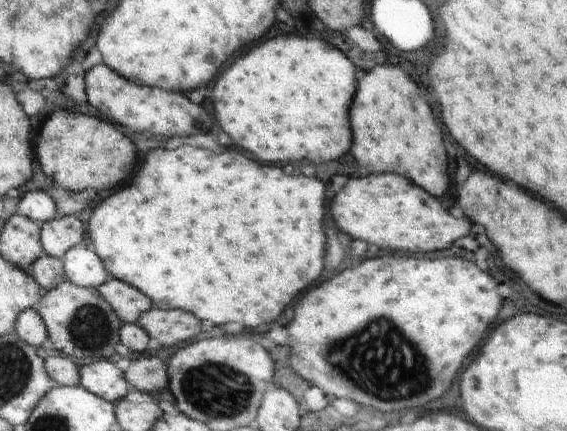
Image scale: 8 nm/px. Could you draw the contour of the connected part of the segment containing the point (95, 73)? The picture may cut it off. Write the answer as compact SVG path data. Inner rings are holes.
M106 65L93 66L91 70L82 70L86 100L93 108L135 132L149 132L155 138L161 136L187 136L199 134L203 126L209 126L209 116L201 106L192 104L183 93L169 92L158 87L138 86L110 70Z

